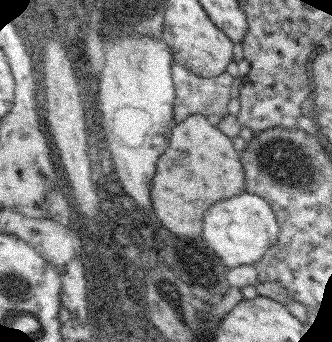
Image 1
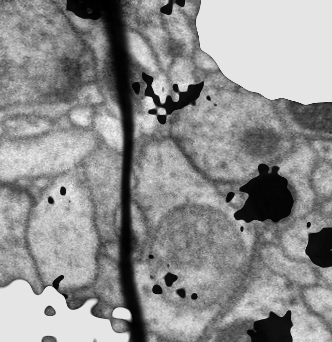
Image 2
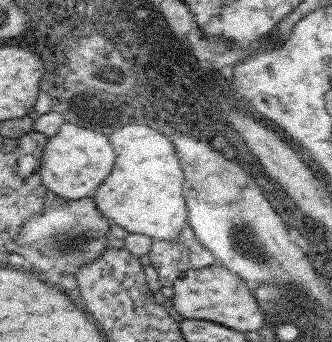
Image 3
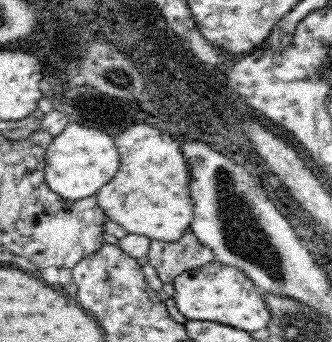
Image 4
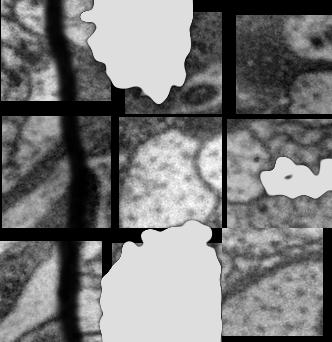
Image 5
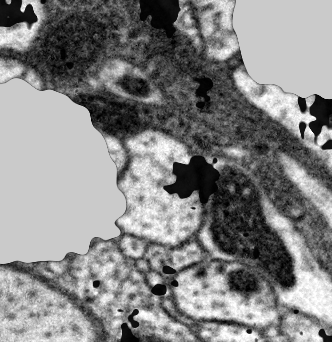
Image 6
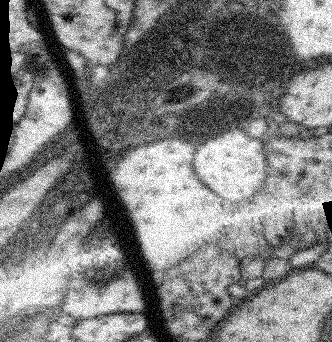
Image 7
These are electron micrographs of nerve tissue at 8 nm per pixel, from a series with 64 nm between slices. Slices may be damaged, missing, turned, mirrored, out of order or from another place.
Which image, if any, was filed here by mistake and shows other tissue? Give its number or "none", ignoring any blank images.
2

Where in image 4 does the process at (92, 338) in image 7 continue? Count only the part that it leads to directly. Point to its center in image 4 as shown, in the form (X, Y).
(217, 339)

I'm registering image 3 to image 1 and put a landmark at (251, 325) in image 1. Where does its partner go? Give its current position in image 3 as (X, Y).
(12, 87)

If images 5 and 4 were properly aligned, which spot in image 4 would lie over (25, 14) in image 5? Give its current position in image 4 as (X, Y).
(330, 29)

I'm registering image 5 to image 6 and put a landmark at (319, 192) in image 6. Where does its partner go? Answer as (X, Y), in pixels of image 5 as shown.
(39, 193)

